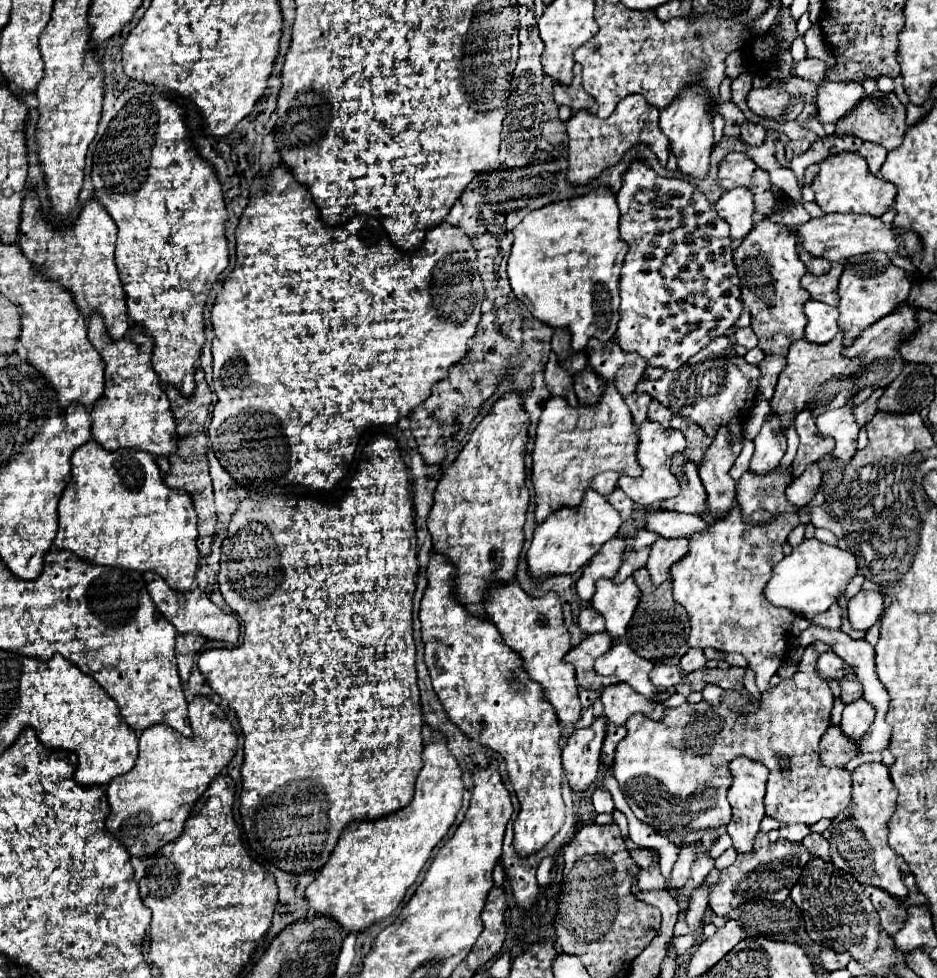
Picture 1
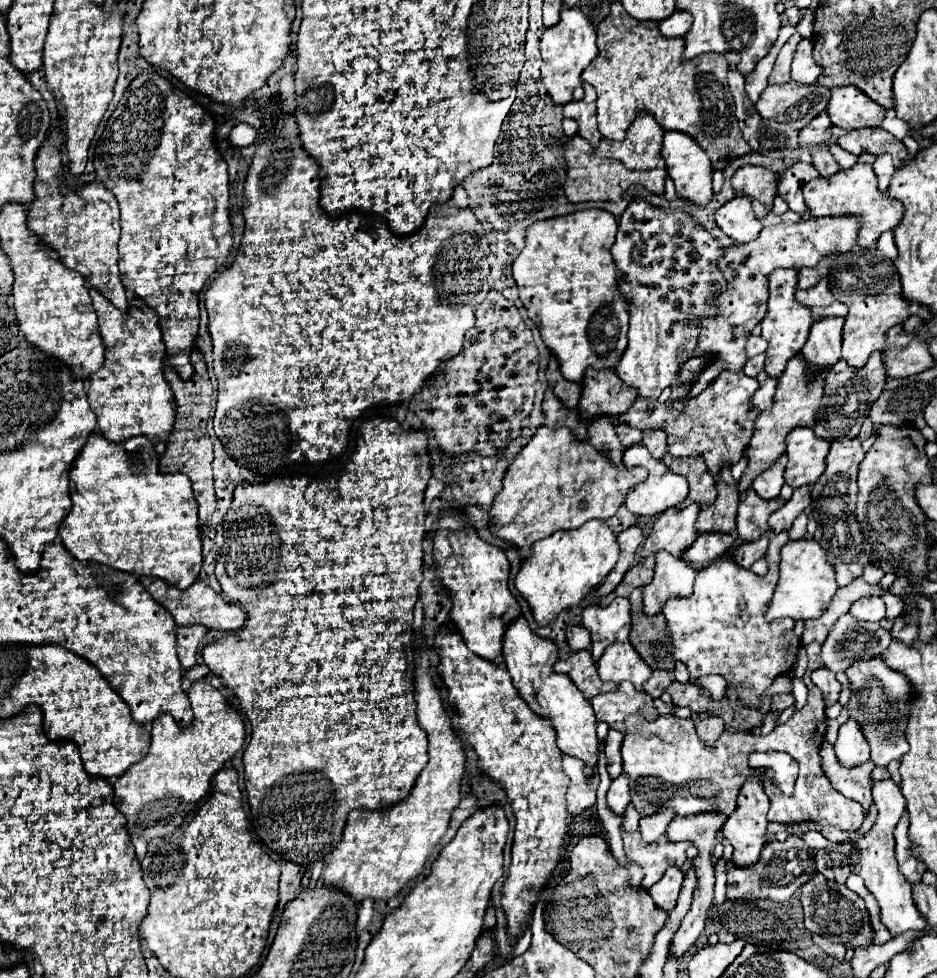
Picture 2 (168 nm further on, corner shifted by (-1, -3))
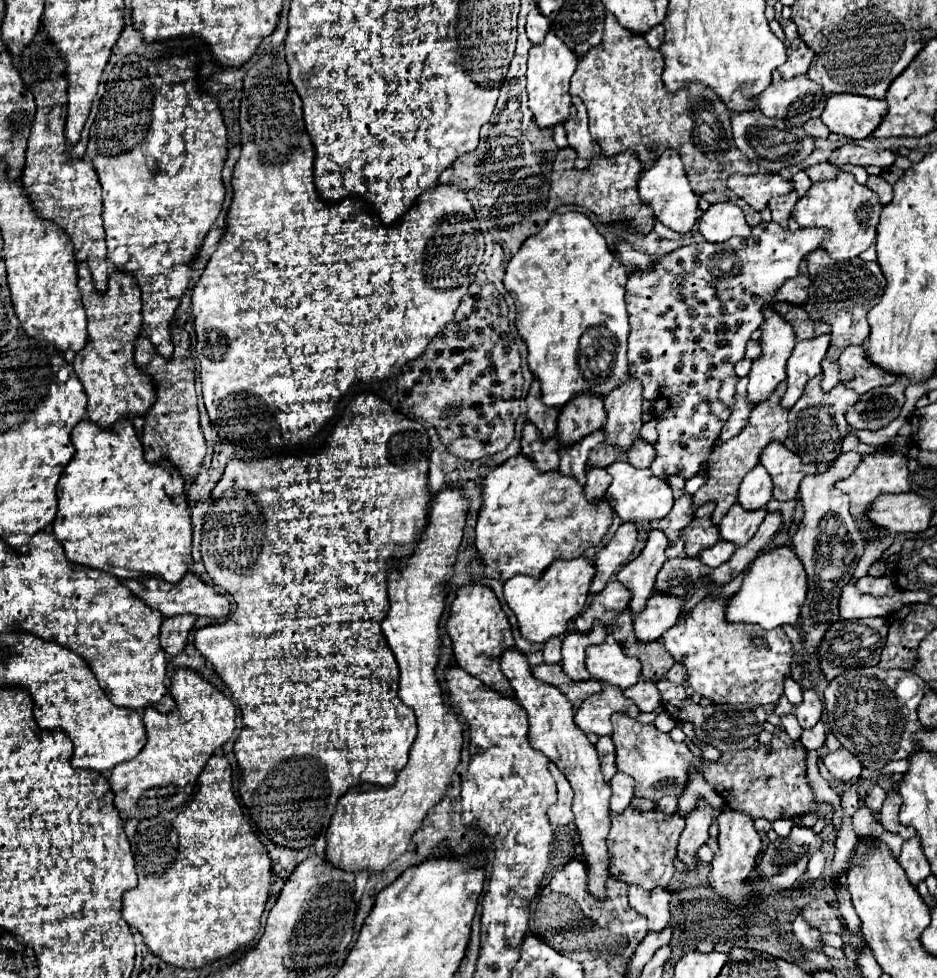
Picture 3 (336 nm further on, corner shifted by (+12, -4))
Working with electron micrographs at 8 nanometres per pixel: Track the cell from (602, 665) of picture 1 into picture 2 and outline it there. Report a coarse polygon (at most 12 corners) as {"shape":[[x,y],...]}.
{"shape":[[630,641],[612,643],[598,661],[602,681],[638,691],[652,669]]}

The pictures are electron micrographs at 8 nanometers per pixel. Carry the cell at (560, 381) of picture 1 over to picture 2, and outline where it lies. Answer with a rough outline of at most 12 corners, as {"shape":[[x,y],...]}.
{"shape":[[544,393],[546,427],[568,427],[576,441],[588,437],[578,411],[566,409],[552,393]]}

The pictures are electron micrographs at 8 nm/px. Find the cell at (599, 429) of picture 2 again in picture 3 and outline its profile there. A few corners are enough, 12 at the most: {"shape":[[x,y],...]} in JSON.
{"shape":[[601,466],[587,470],[585,496],[599,500],[611,484],[611,476]]}

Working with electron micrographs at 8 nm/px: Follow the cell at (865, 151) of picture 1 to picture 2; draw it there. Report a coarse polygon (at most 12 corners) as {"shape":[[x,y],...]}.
{"shape":[[878,155],[874,173],[880,191],[888,191],[896,167],[890,155]]}

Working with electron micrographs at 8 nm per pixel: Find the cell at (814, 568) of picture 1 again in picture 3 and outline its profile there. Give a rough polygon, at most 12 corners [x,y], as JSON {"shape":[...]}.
{"shape":[[791,546],[761,554],[729,622],[795,624],[807,576]]}

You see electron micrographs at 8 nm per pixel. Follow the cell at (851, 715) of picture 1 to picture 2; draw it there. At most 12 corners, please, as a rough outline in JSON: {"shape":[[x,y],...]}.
{"shape":[[848,719],[834,745],[844,767],[870,759],[858,723]]}

